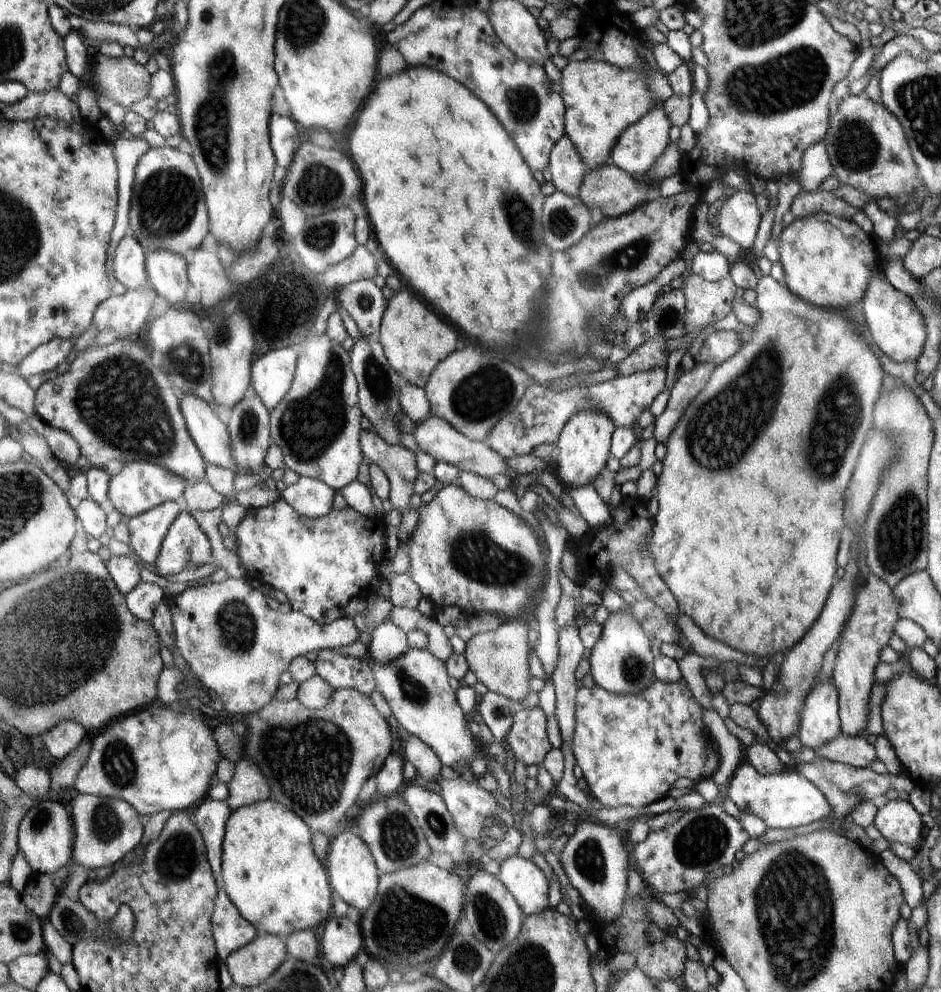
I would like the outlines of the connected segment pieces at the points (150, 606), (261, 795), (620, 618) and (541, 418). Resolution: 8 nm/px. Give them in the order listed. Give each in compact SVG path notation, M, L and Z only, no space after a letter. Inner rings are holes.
M141 581L125 595L127 608L139 620L151 623L156 607L164 600L165 595L160 586Z
M246 758L235 763L234 776L228 782L229 795L224 802L231 811L272 797L270 786L258 766Z
M630 610L612 612L602 626L602 636L590 654L591 675L598 688L616 696L638 694L654 682L654 654L648 635Z
M660 364L658 368L652 368L648 372L636 372L631 376L616 377L609 382L594 384L588 388L576 387L564 392L553 391L536 382L526 390L516 410L504 416L496 424L486 446L494 450L502 459L531 454L532 450L540 444L557 442L564 424L580 410L594 410L594 412L600 410L610 418L614 429L618 426L636 424L638 414L642 410L650 409L654 400L665 390L666 380L668 380L668 366Z

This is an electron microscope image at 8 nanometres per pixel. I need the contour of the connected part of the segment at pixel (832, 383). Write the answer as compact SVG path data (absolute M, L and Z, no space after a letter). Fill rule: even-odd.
M770 275L760 276L755 289L756 307L760 320L752 330L751 339L725 362L718 365L707 386L688 404L682 418L674 426L672 434L664 442L666 454L659 461L657 470L658 514L653 517L650 554L654 566L668 586L680 611L689 616L694 624L708 638L714 638L742 654L773 657L781 652L788 653L806 632L816 623L826 605L829 594L837 581L836 556L840 544L840 532L844 528L844 492L852 476L854 464L858 462L864 442L870 438L873 429L873 411L884 384L884 370L874 350L864 342L856 328L846 318L846 309L814 306L786 286L782 286ZM706 414L708 414L708 448L706 448Z

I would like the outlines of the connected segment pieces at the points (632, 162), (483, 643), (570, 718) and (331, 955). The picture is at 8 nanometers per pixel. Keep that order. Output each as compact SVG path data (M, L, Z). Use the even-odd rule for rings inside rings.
M654 106L646 116L642 116L638 122L626 128L626 131L618 136L618 140L612 148L612 154L610 154L615 166L622 168L624 172L632 176L642 176L642 174L650 172L652 164L656 164L656 160L662 156L670 144L671 127L672 124L668 120L663 106Z
M526 618L505 620L493 632L472 636L465 643L465 652L462 655L470 671L478 677L478 681L488 688L488 691L506 696L506 698L510 698L518 704L532 691L529 686L531 678L529 672L529 628L529 626L526 626Z
M577 624L564 626L558 632L558 662L553 675L553 686L556 694L556 720L560 726L560 734L564 744L570 744L574 736L574 710L577 690L575 687L576 674L580 668L584 644L580 640Z
M331 915L325 924L320 951L335 970L344 969L363 949L362 930L347 917Z

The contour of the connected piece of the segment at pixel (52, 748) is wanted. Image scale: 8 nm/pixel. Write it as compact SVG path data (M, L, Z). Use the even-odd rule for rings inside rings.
M64 720L42 735L42 740L50 755L60 760L70 752L74 752L76 746L80 746L85 737L86 732L78 722Z

